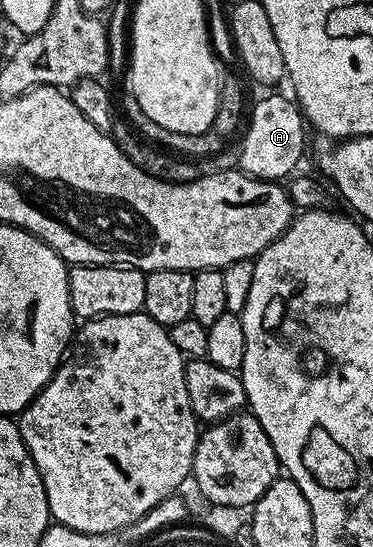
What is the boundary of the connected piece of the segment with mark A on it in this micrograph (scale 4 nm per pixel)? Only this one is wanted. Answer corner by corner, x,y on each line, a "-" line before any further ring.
268,96
265,100
258,101
253,108
251,105
250,116
251,112
252,121
247,121
248,133
245,134
244,145
240,148
239,171
245,172
247,176
252,176
256,180
270,180
273,182
280,182
291,177
299,169
296,167
299,166
300,159
304,156
304,128
306,129
306,121
297,101
292,98
287,100
284,96

